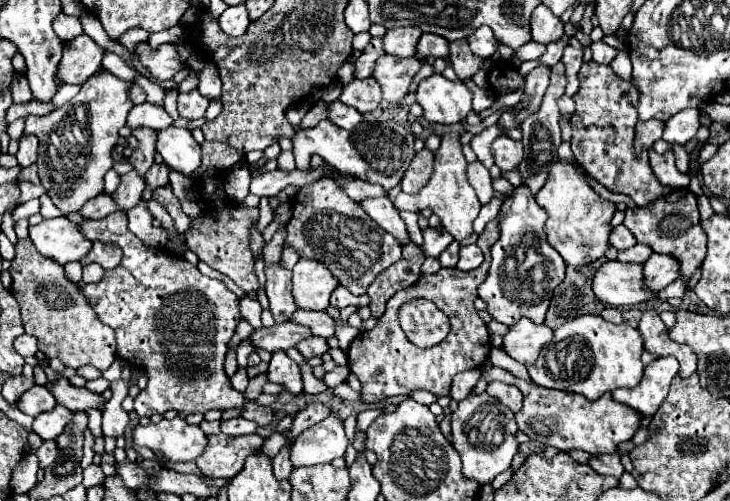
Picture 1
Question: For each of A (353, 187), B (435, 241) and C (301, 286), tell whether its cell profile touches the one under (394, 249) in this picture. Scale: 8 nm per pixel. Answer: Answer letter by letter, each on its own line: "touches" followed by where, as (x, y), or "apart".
A: touches (345, 191)
B: apart
C: touches (323, 266)

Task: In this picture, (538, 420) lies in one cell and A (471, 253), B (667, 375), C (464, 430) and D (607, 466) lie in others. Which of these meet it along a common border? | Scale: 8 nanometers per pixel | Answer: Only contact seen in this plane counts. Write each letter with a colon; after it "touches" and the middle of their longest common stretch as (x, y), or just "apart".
A: apart
B: touches (625, 404)
C: touches (515, 421)
D: touches (606, 453)

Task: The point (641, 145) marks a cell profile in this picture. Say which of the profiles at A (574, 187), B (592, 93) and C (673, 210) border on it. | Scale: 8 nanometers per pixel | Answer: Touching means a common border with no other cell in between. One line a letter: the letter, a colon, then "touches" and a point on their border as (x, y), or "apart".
A: apart
B: touches (634, 140)
C: apart

